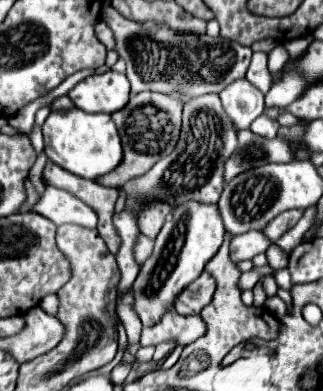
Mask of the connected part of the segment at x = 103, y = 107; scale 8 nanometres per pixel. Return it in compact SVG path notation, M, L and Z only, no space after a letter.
M106 72L94 74L86 80L78 82L70 92L68 98L74 102L76 108L90 112L90 114L112 114L124 108L130 100L130 82L124 74Z

